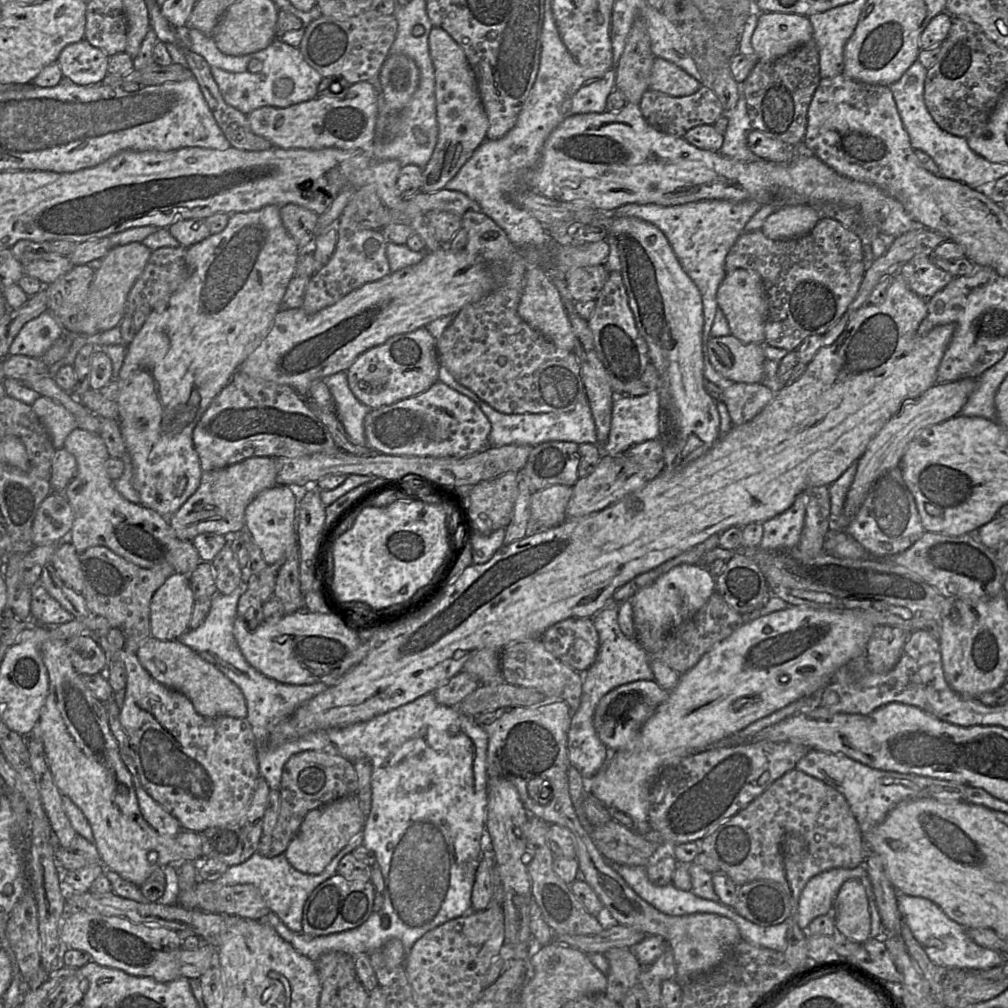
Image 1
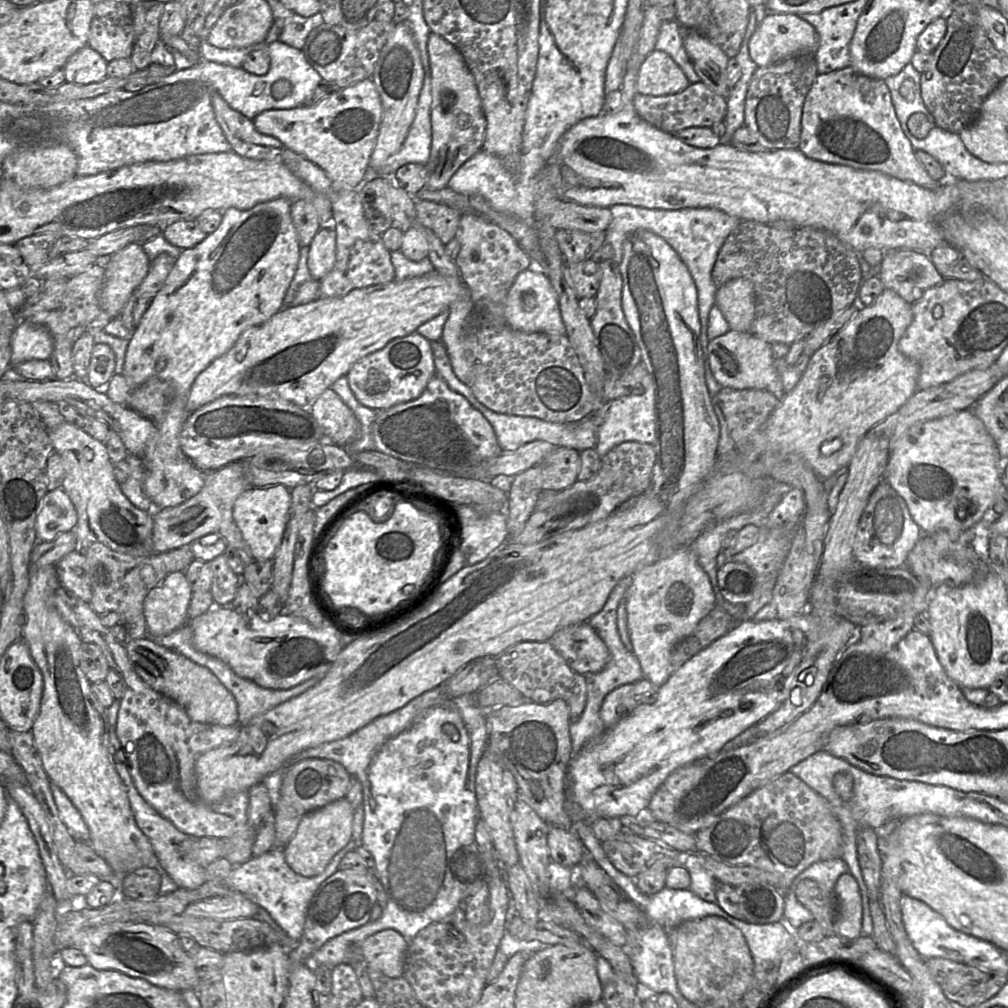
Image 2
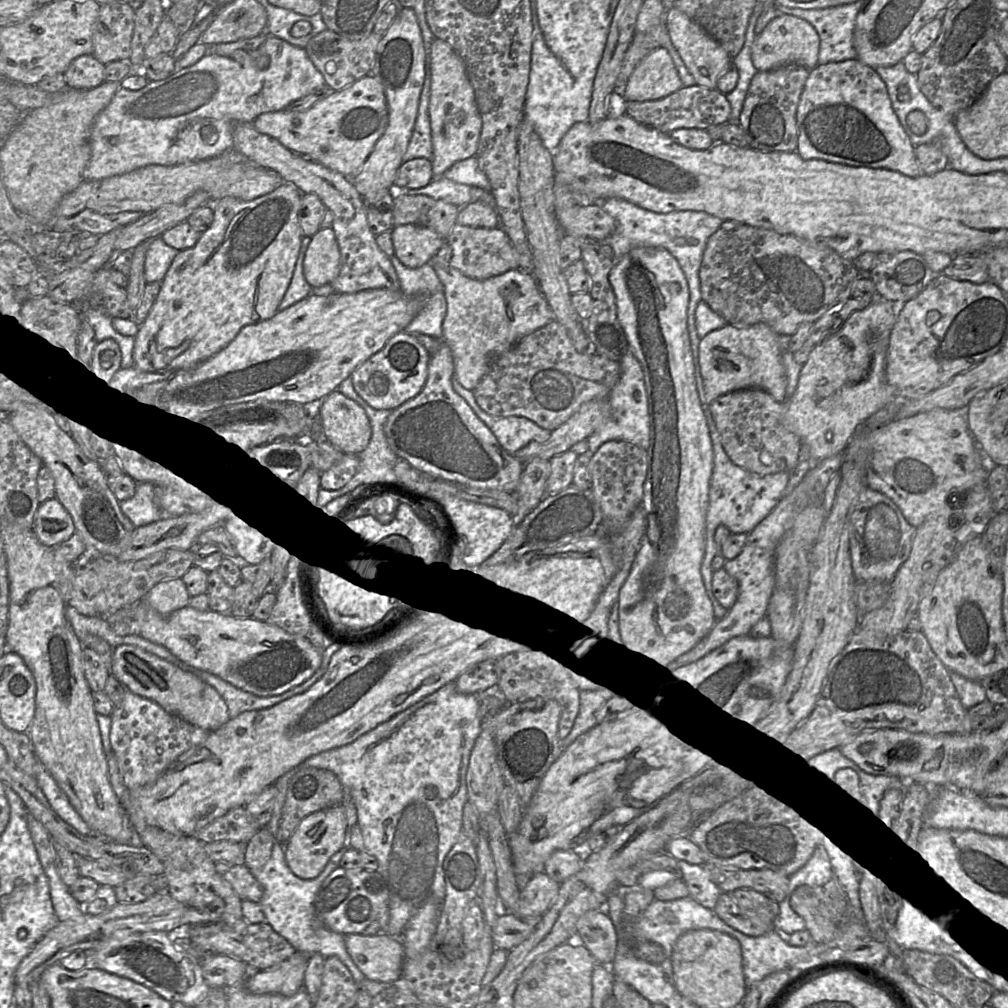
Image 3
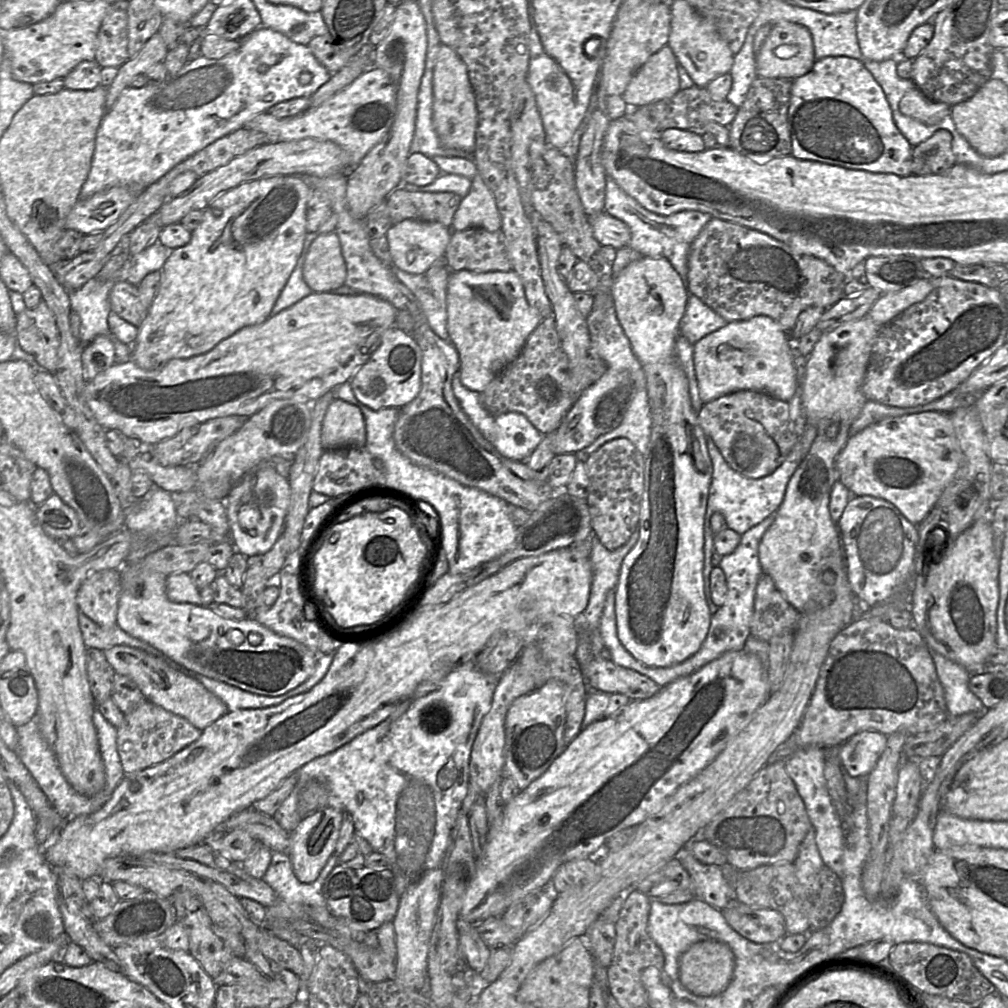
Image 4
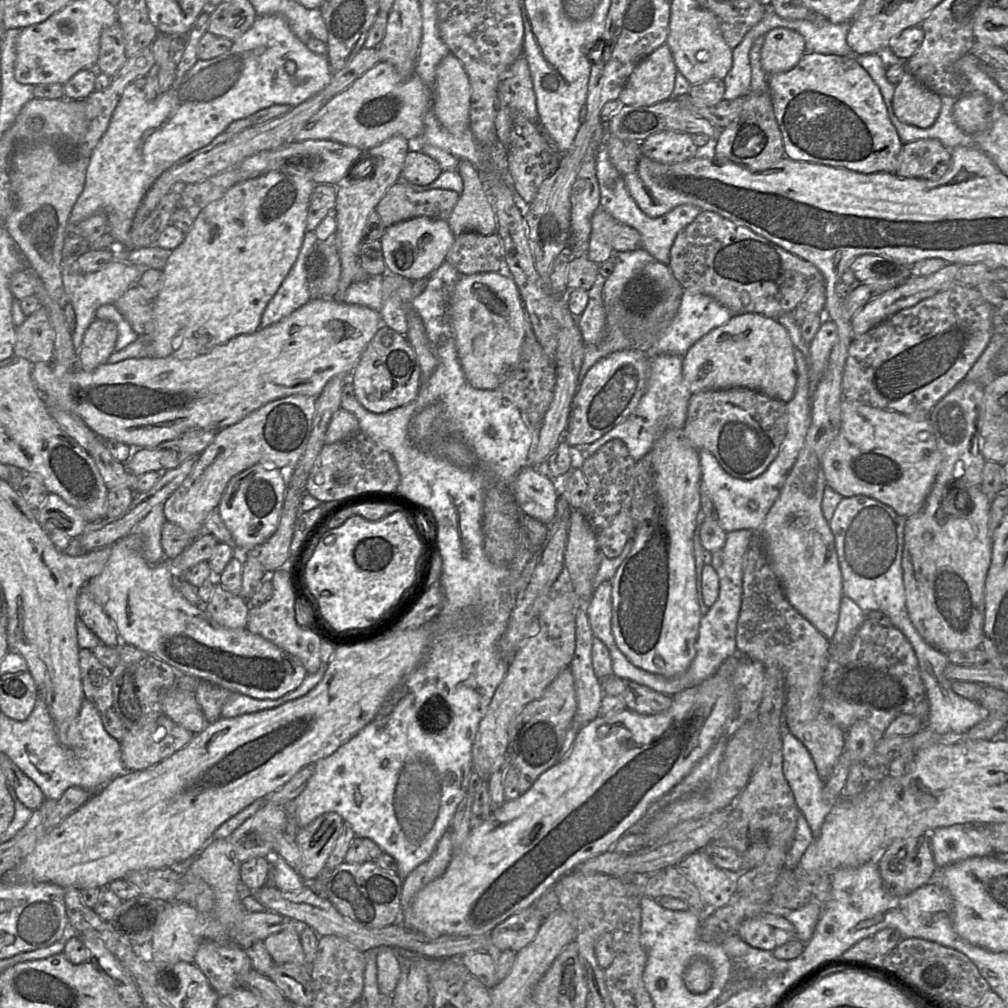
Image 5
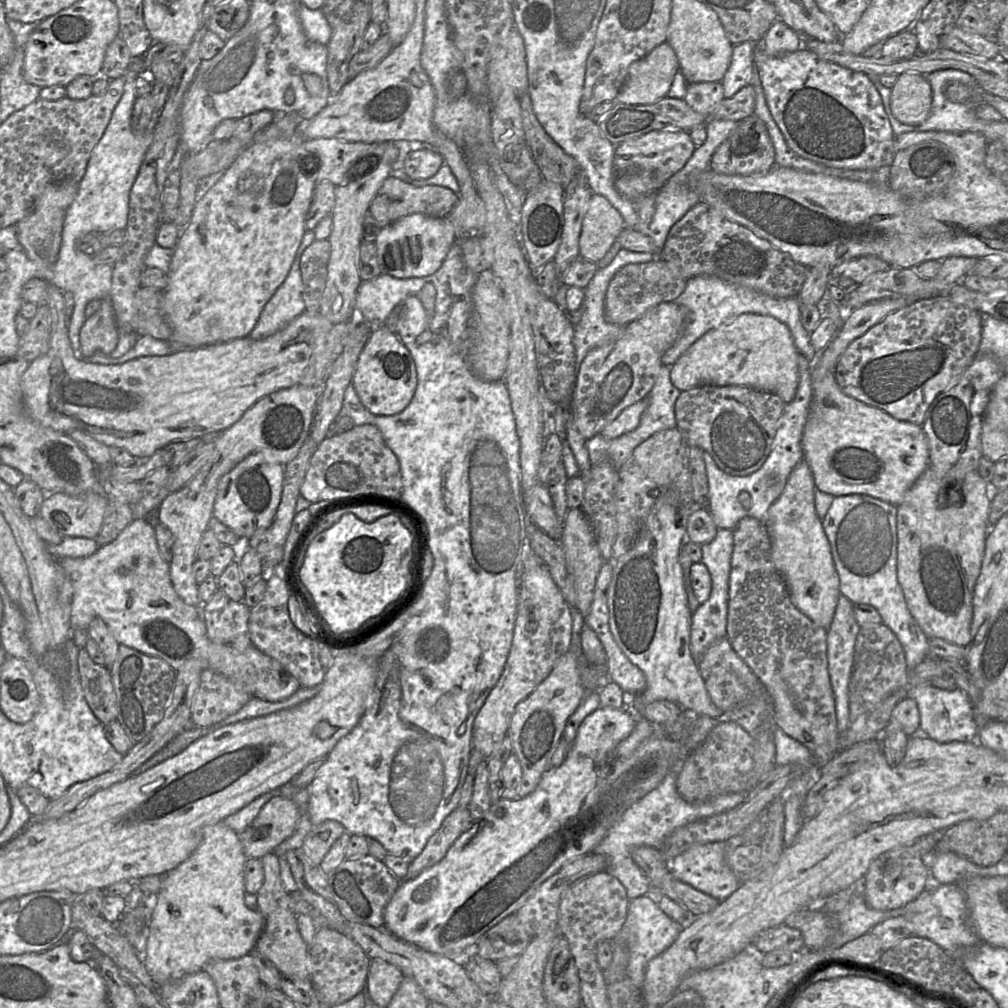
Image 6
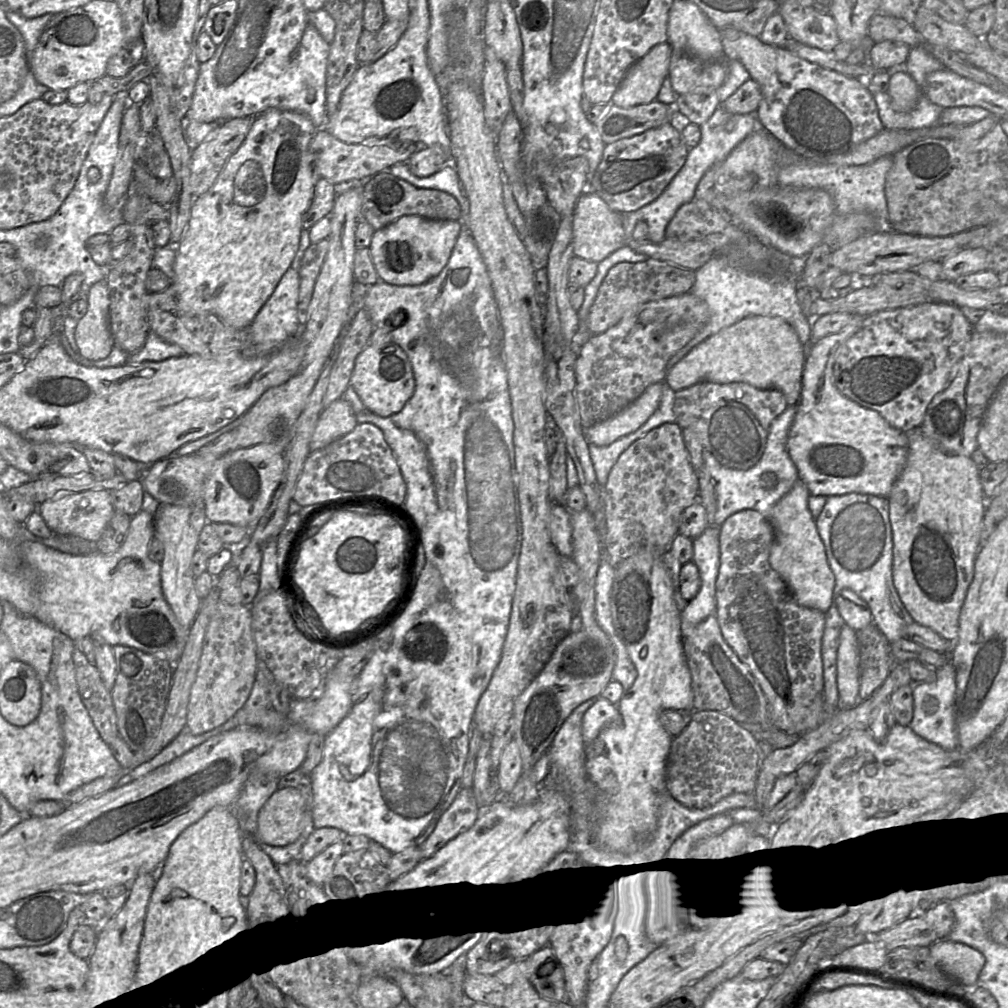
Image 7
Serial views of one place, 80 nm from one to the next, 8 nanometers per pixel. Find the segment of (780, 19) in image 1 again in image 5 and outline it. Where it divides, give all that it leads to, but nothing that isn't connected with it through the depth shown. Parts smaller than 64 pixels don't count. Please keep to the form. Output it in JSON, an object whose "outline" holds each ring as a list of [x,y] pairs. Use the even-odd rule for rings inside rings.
{"outline":[[[777,27],[765,35],[761,63],[767,75],[795,67],[806,53],[804,37],[789,28]]]}

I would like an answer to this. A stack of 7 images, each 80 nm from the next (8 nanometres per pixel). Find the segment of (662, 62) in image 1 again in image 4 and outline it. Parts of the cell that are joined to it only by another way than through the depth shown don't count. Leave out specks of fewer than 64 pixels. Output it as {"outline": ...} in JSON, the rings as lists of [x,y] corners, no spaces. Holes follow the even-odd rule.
{"outline":[[[665,45],[639,68],[621,96],[630,108],[636,108],[670,98],[679,90],[678,62]]]}

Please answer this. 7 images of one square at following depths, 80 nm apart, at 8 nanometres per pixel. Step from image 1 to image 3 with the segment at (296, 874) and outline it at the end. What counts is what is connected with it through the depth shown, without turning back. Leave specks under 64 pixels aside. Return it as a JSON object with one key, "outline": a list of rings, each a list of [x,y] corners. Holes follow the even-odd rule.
{"outline":[[[275,841],[271,857],[267,863],[259,869],[250,871],[263,887],[263,896],[259,903],[266,922],[286,939],[296,951],[306,954],[319,953],[324,957],[337,957],[349,969],[356,984],[361,984],[365,976],[347,952],[344,935],[331,931],[317,919],[314,904],[322,882],[333,870],[339,867],[340,859],[349,847],[349,845],[345,845],[336,852],[316,878],[301,879],[287,865],[284,852],[285,844]]]}

